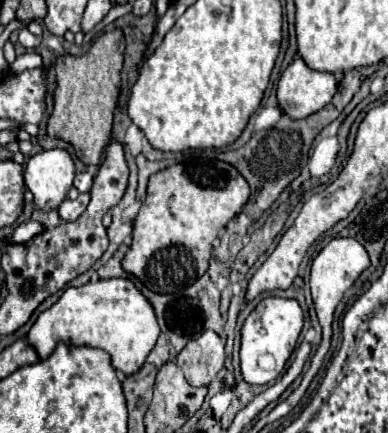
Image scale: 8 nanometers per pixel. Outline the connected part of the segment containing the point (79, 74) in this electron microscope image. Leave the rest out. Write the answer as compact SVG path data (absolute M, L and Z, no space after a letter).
M112 30L102 34L84 56L60 56L54 64L56 88L54 88L54 108L48 118L48 136L64 140L74 146L80 162L86 166L100 166L104 156L104 146L112 138L112 116L116 100L120 94L120 70L124 54L122 30Z

